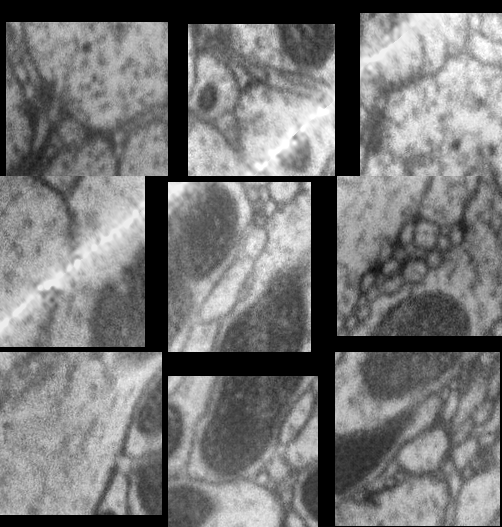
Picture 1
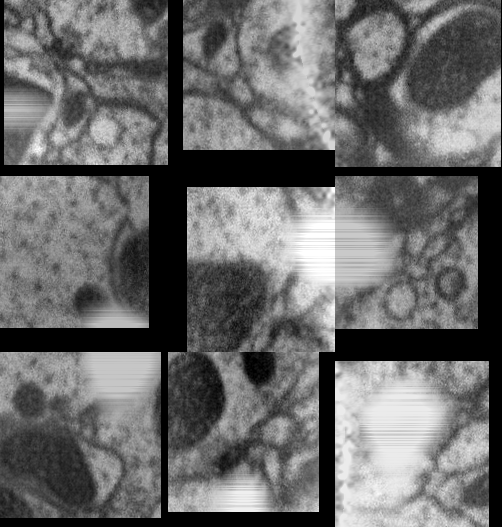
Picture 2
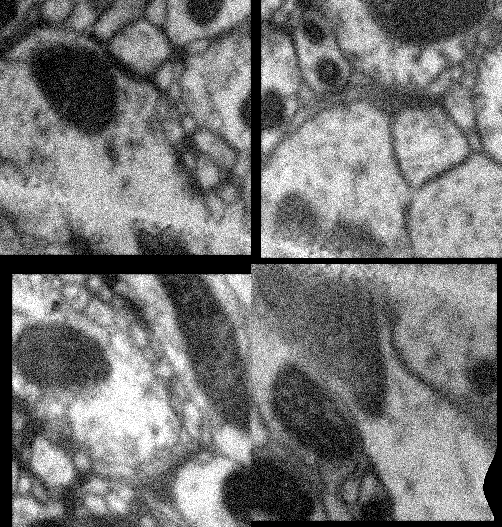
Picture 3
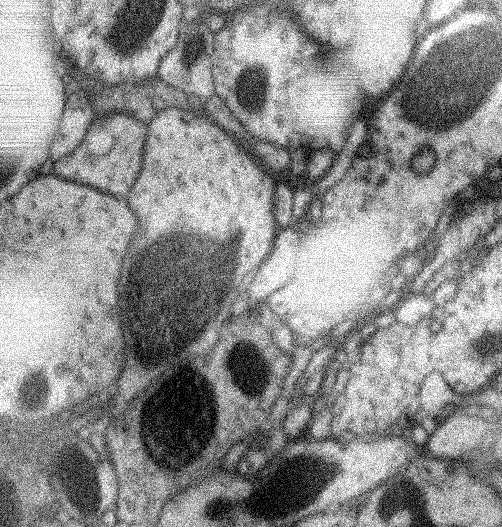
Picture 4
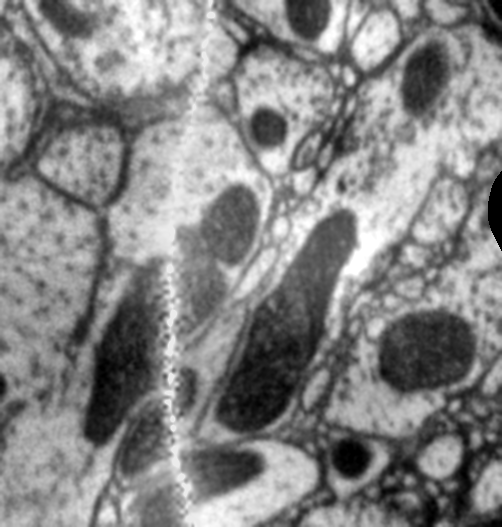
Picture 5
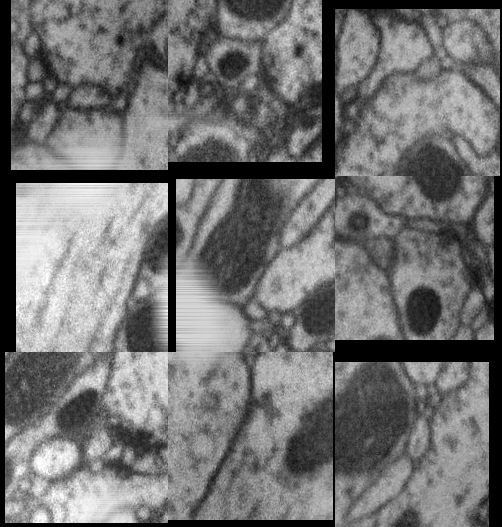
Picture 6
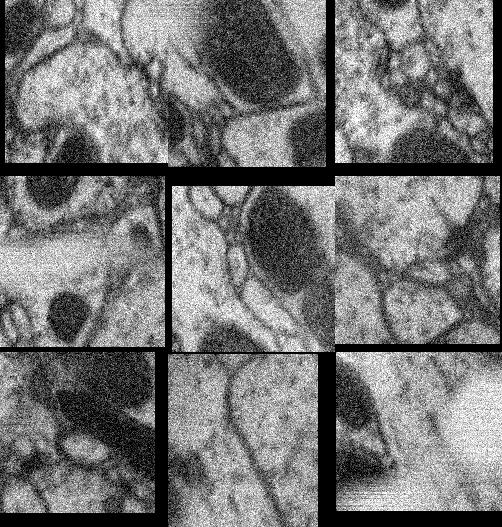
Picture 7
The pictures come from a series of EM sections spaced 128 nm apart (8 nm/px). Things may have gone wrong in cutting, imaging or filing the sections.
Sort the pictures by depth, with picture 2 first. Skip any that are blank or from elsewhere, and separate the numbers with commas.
2, 4, 3, 5, 1, 7, 6

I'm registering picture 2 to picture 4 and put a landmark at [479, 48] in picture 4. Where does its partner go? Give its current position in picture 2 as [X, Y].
[470, 40]

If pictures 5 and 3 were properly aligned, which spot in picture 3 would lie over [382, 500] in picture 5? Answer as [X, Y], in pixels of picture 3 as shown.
[130, 519]

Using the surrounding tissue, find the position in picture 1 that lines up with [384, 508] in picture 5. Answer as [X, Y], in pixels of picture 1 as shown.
[380, 511]

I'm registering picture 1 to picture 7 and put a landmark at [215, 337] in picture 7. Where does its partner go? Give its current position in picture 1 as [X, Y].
[278, 322]

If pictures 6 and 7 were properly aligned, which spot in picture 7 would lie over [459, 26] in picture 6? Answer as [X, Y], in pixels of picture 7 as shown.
[62, 1]

